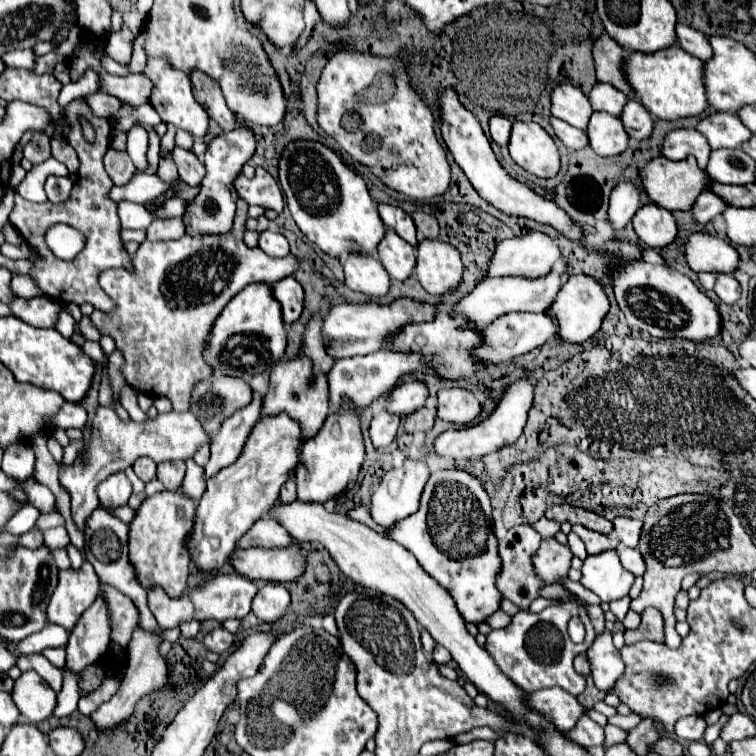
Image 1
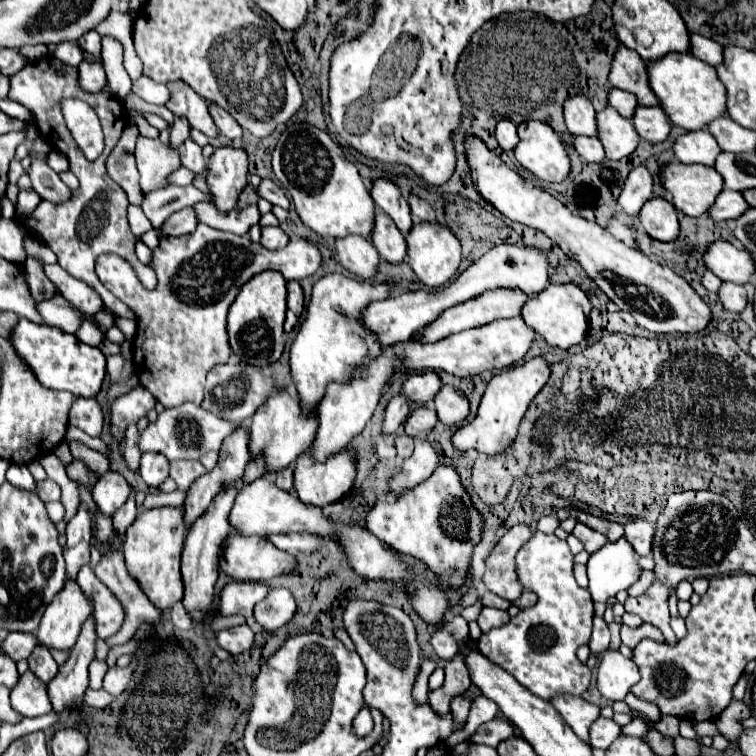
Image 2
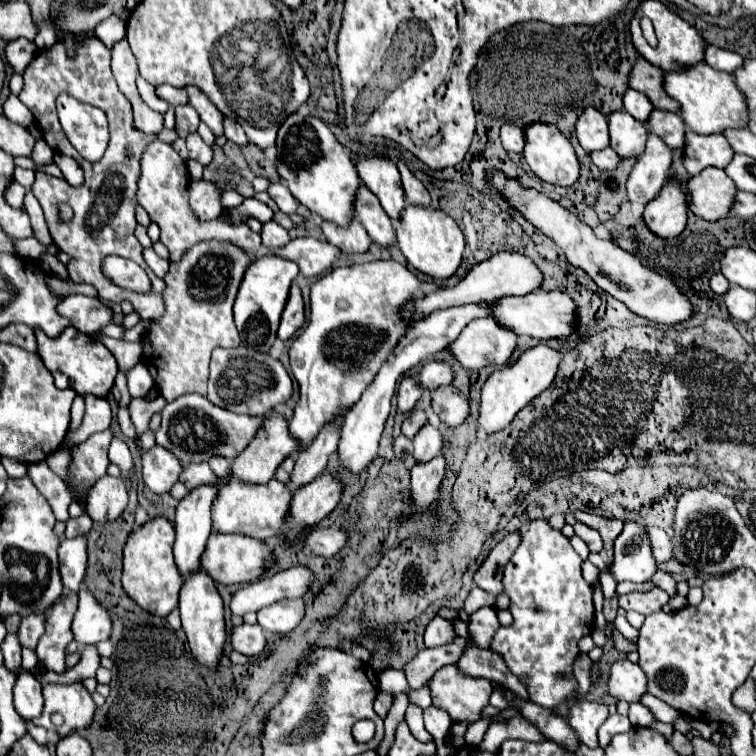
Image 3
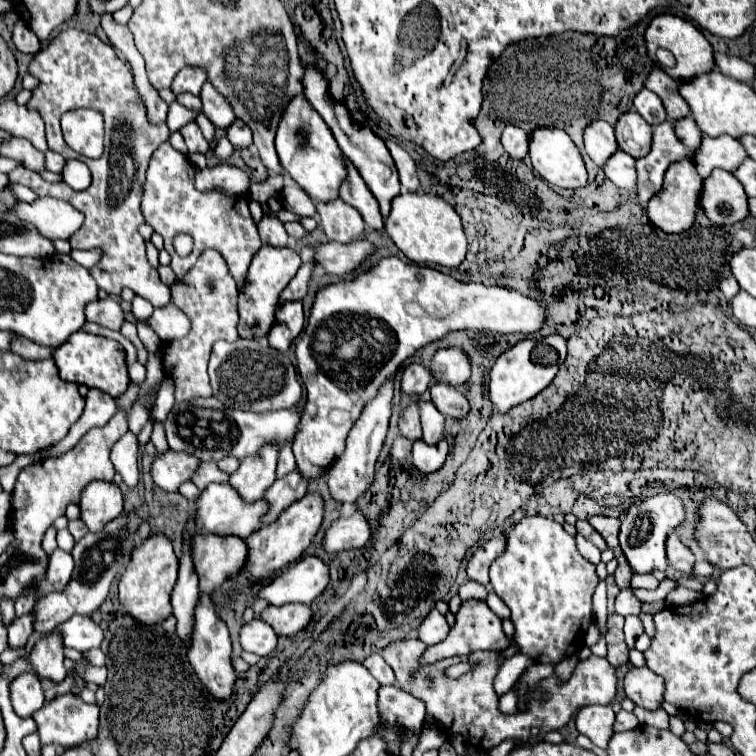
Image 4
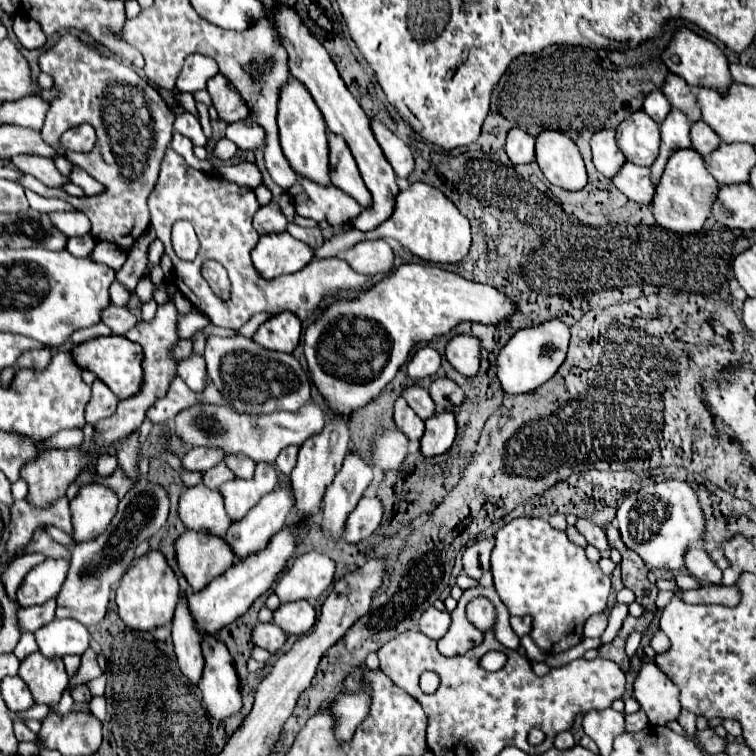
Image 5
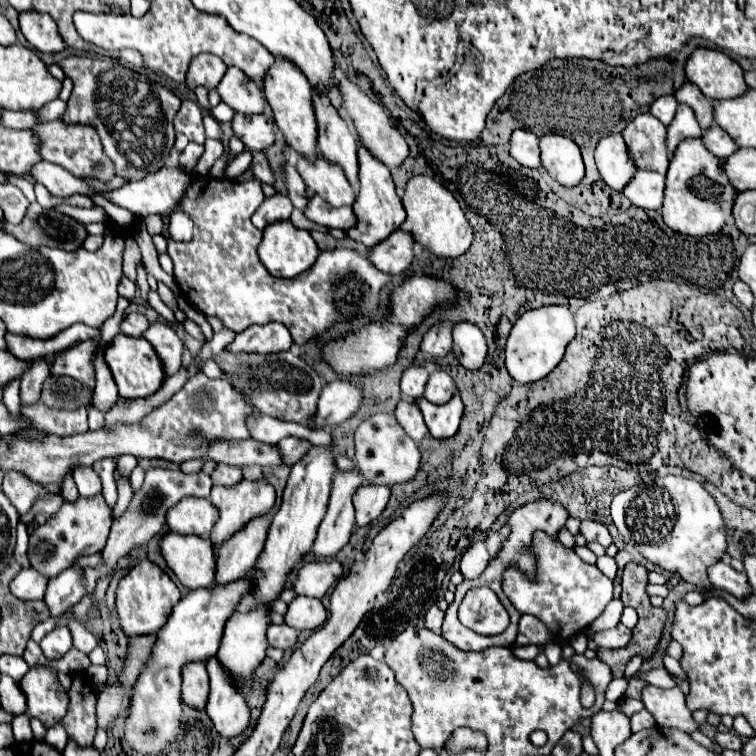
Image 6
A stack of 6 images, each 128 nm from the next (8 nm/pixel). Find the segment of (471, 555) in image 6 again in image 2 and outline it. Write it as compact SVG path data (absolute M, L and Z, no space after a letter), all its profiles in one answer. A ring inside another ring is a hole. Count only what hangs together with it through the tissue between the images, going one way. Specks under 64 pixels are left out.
M518 524L500 538L500 542L492 548L490 556L486 558L486 572L482 576L482 582L490 592L498 594L500 598L516 600L522 594L520 582L516 580L514 556L530 536L530 528Z

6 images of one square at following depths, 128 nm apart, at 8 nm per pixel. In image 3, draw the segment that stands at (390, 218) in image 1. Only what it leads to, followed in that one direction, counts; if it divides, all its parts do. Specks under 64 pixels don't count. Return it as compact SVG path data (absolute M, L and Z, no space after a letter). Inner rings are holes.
M352 154L352 158L360 180L370 188L370 192L376 194L384 212L392 220L398 220L404 208L404 190L396 164L388 156Z

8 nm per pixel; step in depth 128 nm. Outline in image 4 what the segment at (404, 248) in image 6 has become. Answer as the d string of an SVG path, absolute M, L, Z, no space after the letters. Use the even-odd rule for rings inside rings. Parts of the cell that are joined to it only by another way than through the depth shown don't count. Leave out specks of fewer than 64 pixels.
M364 238L348 242L348 244L328 242L328 244L322 244L322 246L314 248L314 260L318 262L320 268L324 266L326 274L344 276L344 274L354 272L374 252L376 252L374 244L370 244Z

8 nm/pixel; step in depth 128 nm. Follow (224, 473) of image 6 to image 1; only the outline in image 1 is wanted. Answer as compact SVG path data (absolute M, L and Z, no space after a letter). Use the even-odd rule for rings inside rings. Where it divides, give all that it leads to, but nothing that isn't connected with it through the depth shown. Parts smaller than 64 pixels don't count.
M168 460L158 464L158 478L164 482L168 492L178 492L186 474L186 462L184 460Z

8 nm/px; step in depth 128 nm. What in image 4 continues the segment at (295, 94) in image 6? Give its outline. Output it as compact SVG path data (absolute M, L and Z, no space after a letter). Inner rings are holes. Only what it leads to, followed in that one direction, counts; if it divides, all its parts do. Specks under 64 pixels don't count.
M296 94L278 124L276 132L276 152L280 156L280 164L284 170L318 202L328 202L338 198L338 188L342 180L346 178L346 166L344 156L330 132L330 128L324 124L322 116L308 104L304 94Z

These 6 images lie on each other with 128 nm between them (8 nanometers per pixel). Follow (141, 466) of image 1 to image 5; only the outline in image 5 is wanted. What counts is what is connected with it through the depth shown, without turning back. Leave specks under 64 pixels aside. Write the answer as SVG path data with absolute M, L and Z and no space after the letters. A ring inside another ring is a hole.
M196 446L196 448L190 448L186 452L186 456L182 456L182 464L186 470L200 470L200 472L206 472L210 470L212 466L220 464L226 460L226 452L222 448L204 448L204 446Z

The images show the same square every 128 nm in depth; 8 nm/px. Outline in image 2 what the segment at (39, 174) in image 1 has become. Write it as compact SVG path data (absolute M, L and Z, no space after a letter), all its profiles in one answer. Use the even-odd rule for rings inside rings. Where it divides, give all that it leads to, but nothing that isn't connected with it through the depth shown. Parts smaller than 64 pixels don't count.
M52 150L52 152L48 154L48 164L50 164L56 172L64 172L64 170L66 170L66 156L64 156L62 152L58 152L58 150ZM30 190L30 192L18 192L18 200L16 200L16 216L18 216L18 218L30 216L30 214L36 210L36 206L38 206L40 202L41 198L34 190Z

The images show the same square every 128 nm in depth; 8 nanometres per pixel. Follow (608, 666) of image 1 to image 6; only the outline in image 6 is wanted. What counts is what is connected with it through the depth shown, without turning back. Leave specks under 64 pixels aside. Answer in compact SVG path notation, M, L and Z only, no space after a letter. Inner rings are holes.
M646 686L642 690L642 702L646 710L656 718L658 726L680 728L684 732L696 732L700 726L692 718L692 710L686 706L686 696L680 688L656 688Z

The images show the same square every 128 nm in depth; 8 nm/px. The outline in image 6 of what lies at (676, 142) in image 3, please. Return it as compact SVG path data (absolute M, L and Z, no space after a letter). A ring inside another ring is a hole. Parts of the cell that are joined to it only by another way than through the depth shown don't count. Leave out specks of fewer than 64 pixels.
M714 124L704 136L702 136L702 140L704 140L704 144L708 146L708 150L712 152L712 154L716 154L718 158L728 158L728 156L732 156L732 152L736 152L740 146L728 136L728 132L724 132L718 124Z

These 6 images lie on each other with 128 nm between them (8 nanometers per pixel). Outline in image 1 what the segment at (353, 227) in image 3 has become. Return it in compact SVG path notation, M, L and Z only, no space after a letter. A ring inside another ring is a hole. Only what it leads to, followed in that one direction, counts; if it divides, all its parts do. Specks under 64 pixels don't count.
M350 252L344 258L346 286L368 294L370 298L384 296L390 286L390 276L380 260L368 252Z

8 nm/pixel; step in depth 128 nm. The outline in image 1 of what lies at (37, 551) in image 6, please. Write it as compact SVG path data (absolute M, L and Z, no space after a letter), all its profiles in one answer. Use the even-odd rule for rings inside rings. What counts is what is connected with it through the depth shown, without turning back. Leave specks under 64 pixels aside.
M116 472L98 484L96 494L104 508L120 508L128 504L128 498L132 494L132 484L124 472Z

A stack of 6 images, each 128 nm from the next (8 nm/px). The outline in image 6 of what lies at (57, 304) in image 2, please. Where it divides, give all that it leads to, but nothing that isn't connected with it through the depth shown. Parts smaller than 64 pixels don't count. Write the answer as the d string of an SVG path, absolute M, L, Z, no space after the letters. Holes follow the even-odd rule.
M126 314L120 324L120 328L126 336L144 336L148 326L150 326L150 322L146 320L144 314Z

